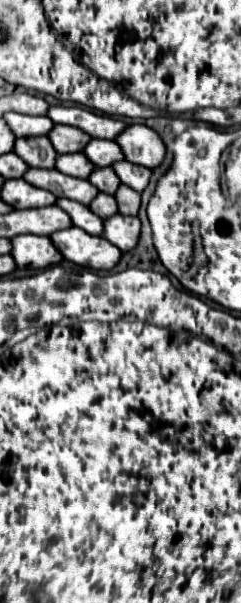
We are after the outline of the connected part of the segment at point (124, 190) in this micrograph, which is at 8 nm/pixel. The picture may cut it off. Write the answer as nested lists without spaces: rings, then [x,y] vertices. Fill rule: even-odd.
[[[120,185],[118,193],[116,193],[116,201],[118,201],[118,207],[120,207],[122,215],[138,215],[140,195],[134,193],[134,189],[130,189],[126,185]]]

